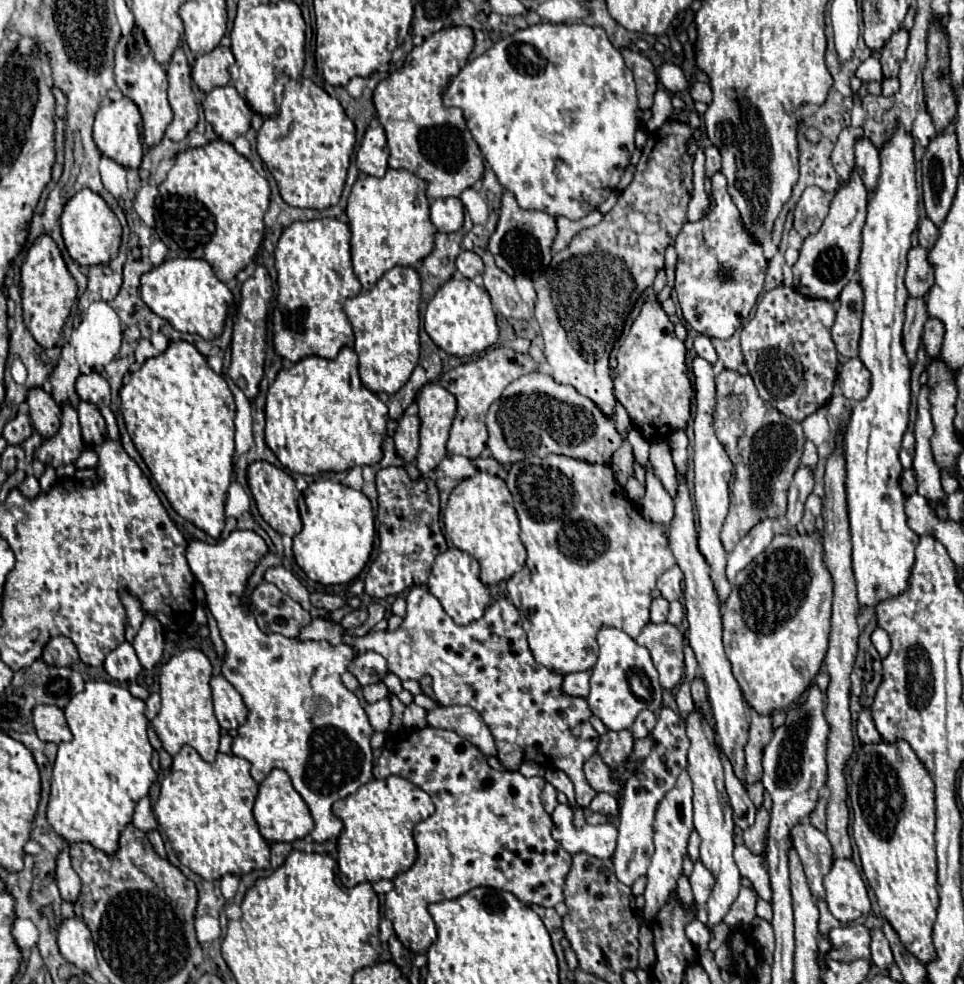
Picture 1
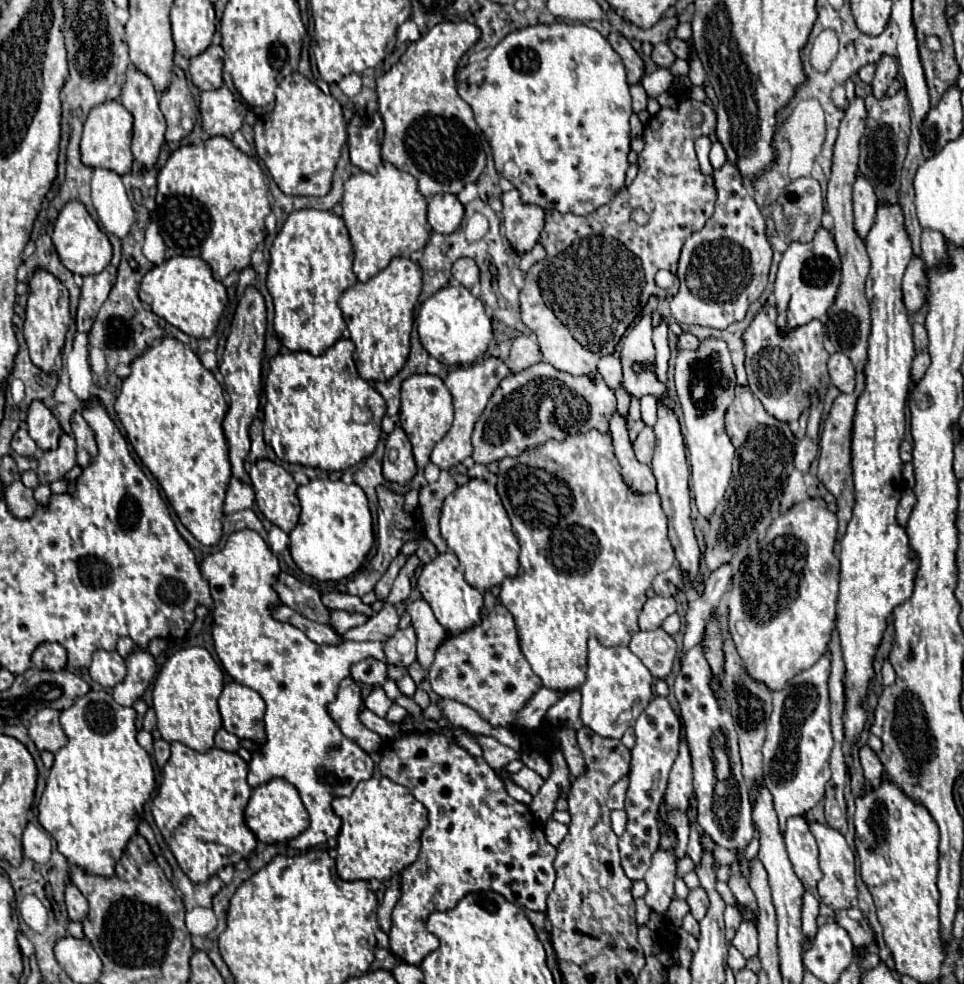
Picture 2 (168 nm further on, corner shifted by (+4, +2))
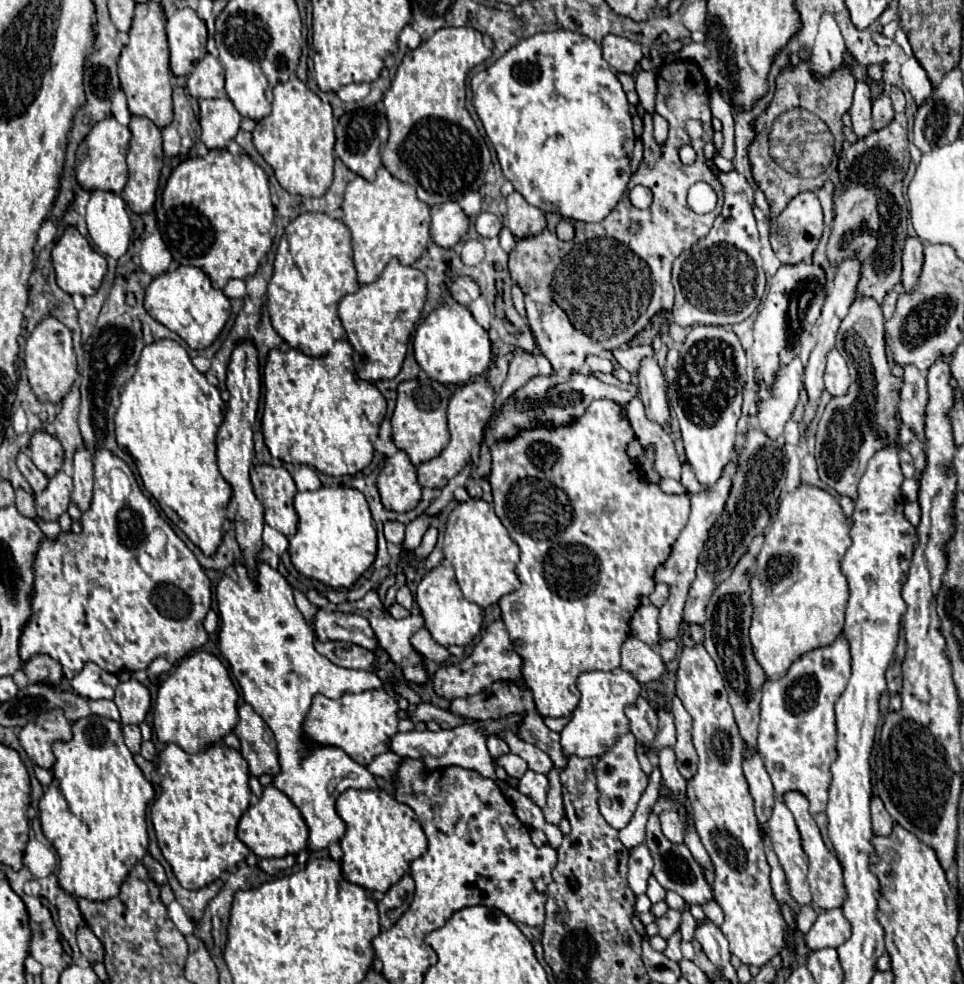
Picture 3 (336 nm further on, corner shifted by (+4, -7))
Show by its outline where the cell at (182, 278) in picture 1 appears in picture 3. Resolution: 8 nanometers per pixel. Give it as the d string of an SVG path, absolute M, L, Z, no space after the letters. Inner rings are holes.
M178 267L174 271L162 273L160 277L154 277L146 289L144 307L152 319L178 333L190 349L210 347L230 317L228 297L220 289L212 287L208 275L196 267Z

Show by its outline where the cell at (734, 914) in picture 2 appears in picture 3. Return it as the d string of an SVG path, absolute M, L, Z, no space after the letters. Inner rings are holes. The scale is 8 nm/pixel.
M710 901L710 903L704 905L704 913L706 913L718 927L724 923L724 913L722 913L722 909L720 909L714 901Z

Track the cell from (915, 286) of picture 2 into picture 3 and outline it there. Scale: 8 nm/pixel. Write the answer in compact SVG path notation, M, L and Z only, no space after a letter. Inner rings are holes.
M918 237L906 239L906 247L902 253L902 285L906 293L912 293L916 289L916 281L920 279L920 269L924 263L922 249L924 249L924 243Z

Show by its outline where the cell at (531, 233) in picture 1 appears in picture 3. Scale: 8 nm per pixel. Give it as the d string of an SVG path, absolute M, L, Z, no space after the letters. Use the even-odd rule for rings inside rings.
M512 193L506 197L506 217L508 217L508 229L516 239L524 239L530 235L540 233L546 227L544 213L536 207L532 207L520 193Z

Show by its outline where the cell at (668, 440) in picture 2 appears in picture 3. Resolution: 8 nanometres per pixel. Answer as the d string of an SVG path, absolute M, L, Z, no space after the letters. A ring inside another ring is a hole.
M654 357L642 361L638 379L640 379L640 399L644 401L648 419L656 421L664 431L670 431L670 407L666 397L666 383Z

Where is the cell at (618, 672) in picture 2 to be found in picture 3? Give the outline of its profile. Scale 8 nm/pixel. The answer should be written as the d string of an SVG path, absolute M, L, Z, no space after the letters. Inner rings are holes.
M616 667L612 671L584 671L578 677L578 689L582 693L578 707L572 713L572 721L562 729L560 733L560 745L566 755L578 755L578 757L594 757L606 751L604 745L612 747L612 739L622 737L630 731L626 707L636 705L636 699L642 693L640 681L622 667Z

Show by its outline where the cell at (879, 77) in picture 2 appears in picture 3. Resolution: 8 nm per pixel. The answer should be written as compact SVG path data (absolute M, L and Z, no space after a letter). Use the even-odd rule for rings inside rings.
M882 91L880 97L872 103L872 119L874 119L874 129L880 129L884 125L888 125L894 117L894 109L892 109L892 101L888 97L888 91Z

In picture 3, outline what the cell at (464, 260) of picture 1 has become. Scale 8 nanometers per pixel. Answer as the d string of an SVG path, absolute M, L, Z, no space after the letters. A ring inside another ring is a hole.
M458 277L450 285L450 293L458 303L468 305L472 299L476 299L480 295L480 287L476 285L476 281L472 277Z

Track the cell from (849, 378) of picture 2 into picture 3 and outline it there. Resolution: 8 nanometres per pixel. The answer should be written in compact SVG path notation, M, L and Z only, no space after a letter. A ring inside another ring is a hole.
M834 349L828 353L828 363L826 363L826 373L824 373L824 385L826 391L834 397L840 397L848 391L850 385L850 373L844 357Z

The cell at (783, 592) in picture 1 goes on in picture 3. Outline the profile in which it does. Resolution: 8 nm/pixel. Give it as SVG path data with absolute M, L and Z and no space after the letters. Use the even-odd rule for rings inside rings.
M800 485L796 491L786 493L780 501L778 517L766 533L762 551L756 557L756 573L750 581L750 597L754 607L750 641L754 657L768 679L776 681L784 677L792 661L798 661L812 649L832 645L832 641L836 641L836 637L842 633L844 609L848 605L848 581L844 581L844 575L840 573L840 557L852 545L848 531L850 529L838 501L822 489Z

